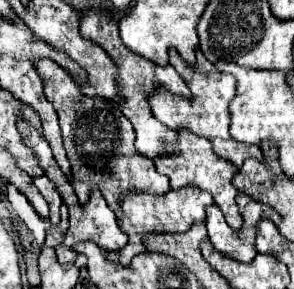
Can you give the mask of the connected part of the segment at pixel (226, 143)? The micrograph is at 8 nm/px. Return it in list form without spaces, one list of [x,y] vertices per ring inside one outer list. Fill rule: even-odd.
[[[168,48],[168,54],[170,54],[170,64],[176,66],[178,74],[182,76],[182,80],[188,84],[192,96],[190,98],[184,98],[184,96],[176,96],[172,92],[168,92],[166,88],[156,88],[150,96],[148,96],[148,104],[154,112],[154,116],[164,122],[168,128],[172,130],[180,130],[180,128],[186,128],[186,130],[192,130],[194,134],[206,138],[212,142],[214,146],[214,152],[220,154],[222,158],[230,160],[232,164],[236,164],[238,168],[242,166],[242,162],[246,158],[264,158],[262,156],[262,150],[258,146],[252,146],[252,144],[242,144],[242,142],[236,142],[228,128],[230,128],[230,112],[228,112],[228,104],[232,102],[234,94],[236,94],[236,80],[230,76],[230,74],[224,74],[224,72],[218,72],[216,66],[212,62],[208,62],[204,58],[204,54],[200,50],[196,50],[196,66],[188,66],[180,54],[172,48]]]

